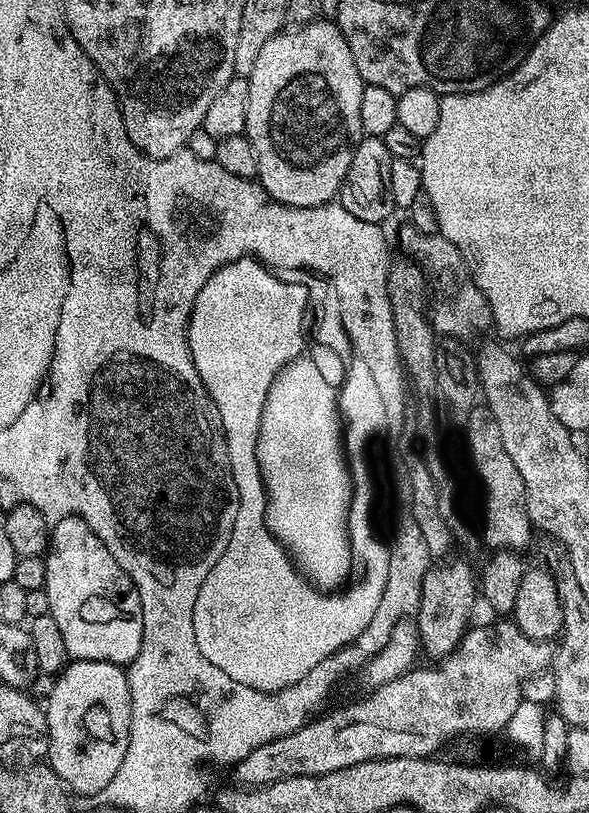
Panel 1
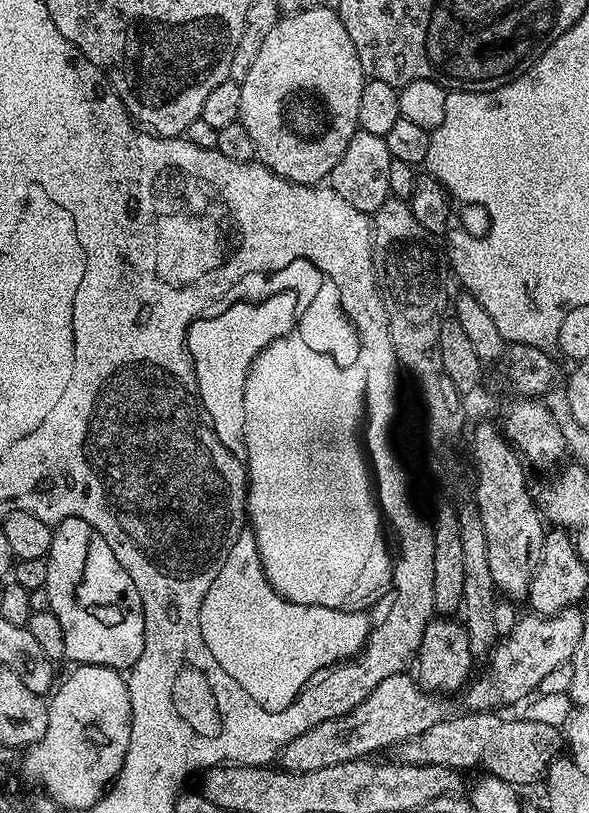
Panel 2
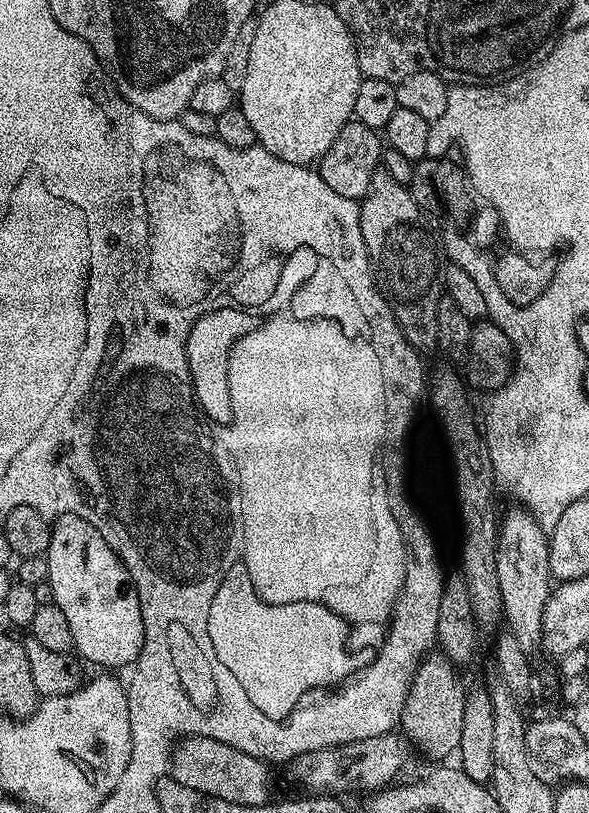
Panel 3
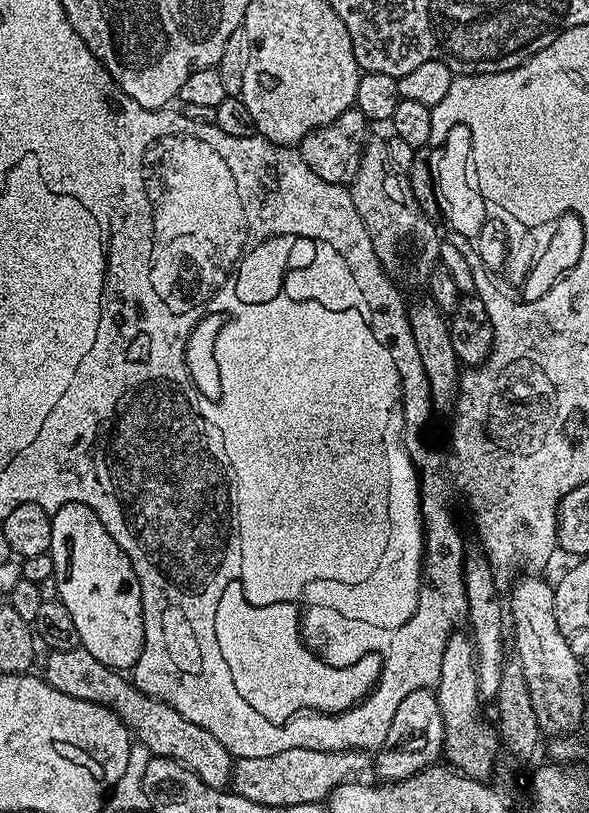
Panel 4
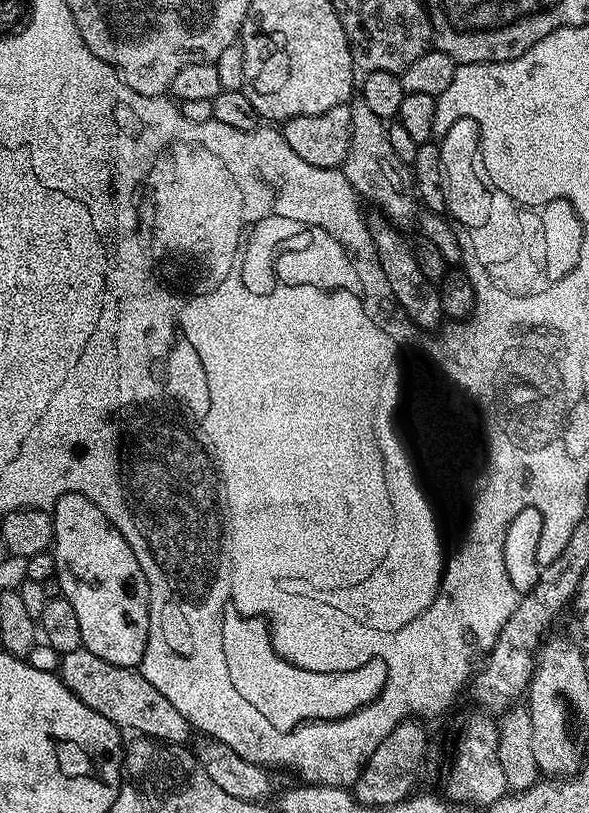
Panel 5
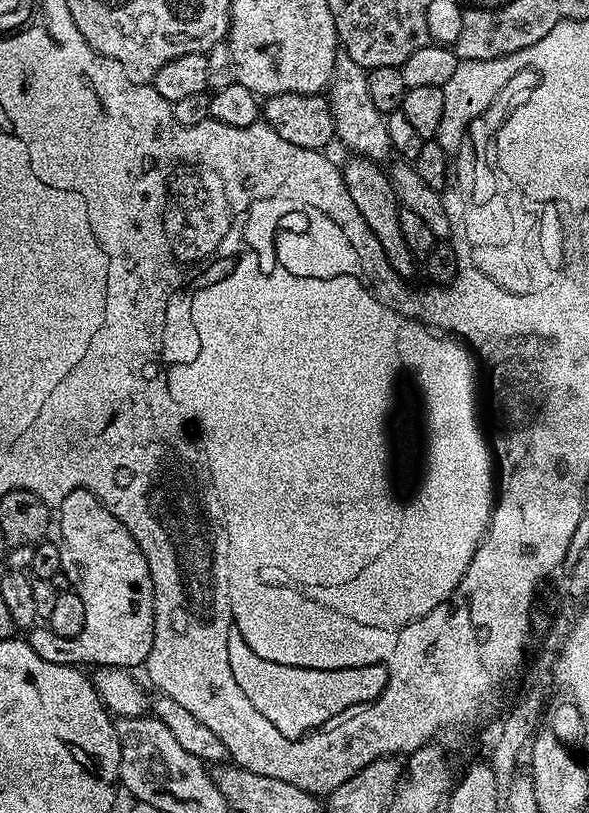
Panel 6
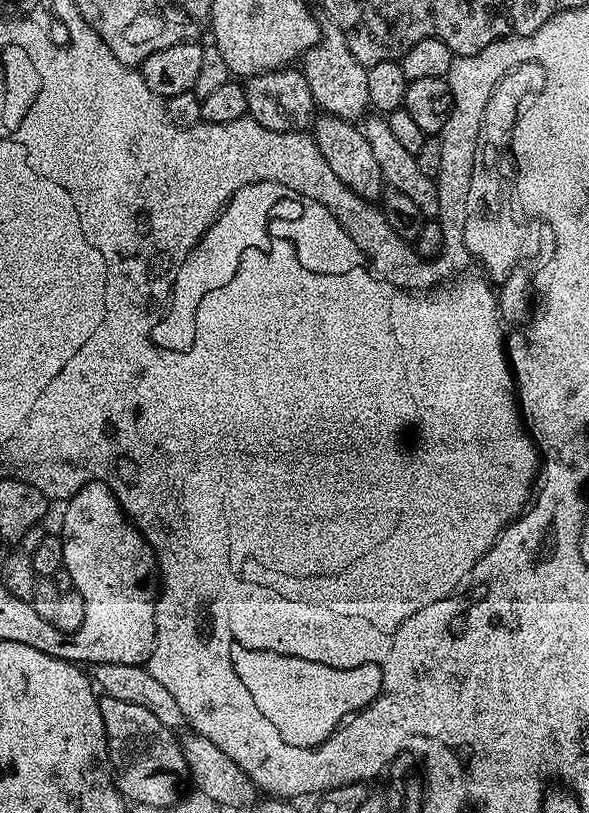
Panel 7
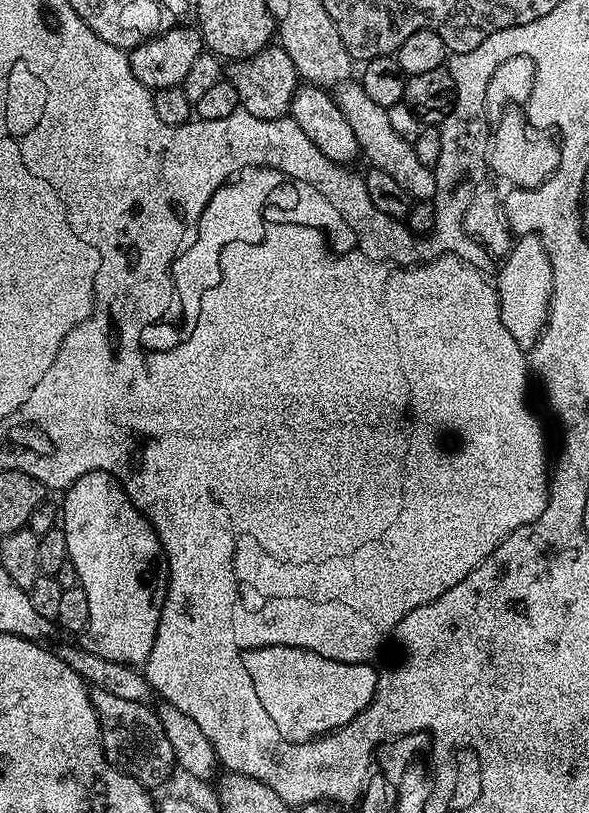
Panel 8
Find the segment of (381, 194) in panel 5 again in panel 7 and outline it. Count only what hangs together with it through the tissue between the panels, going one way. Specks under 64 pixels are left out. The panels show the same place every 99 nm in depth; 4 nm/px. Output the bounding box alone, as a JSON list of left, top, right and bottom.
[302,23,369,122]

